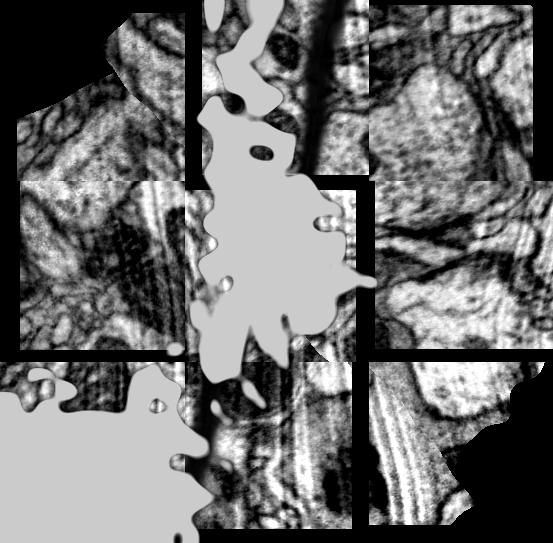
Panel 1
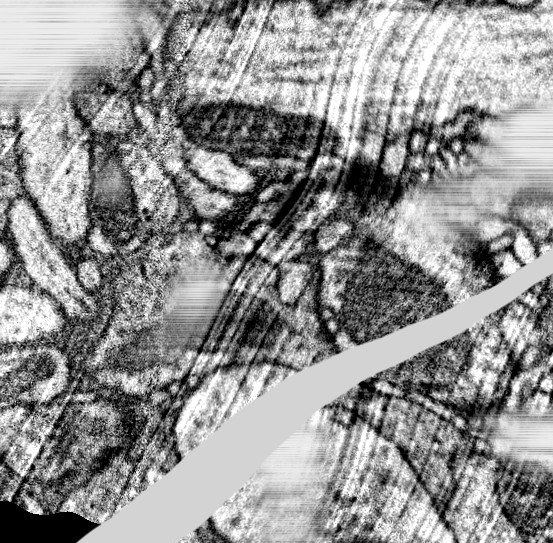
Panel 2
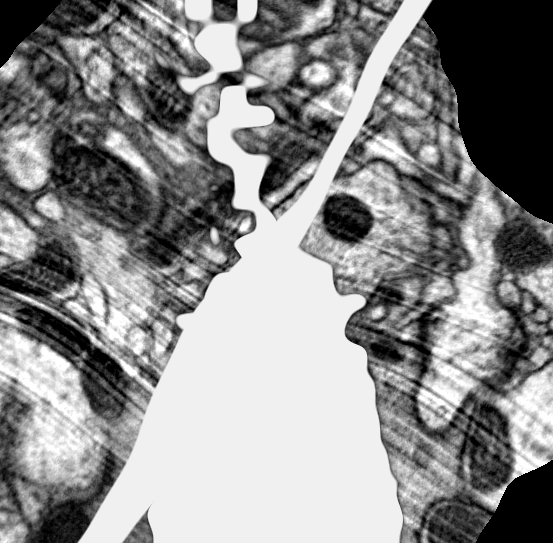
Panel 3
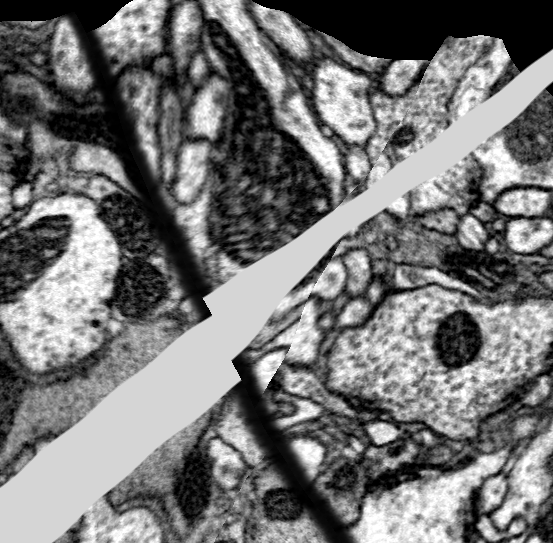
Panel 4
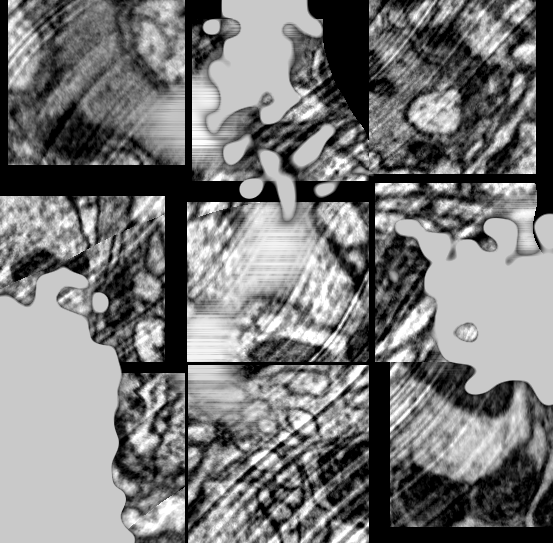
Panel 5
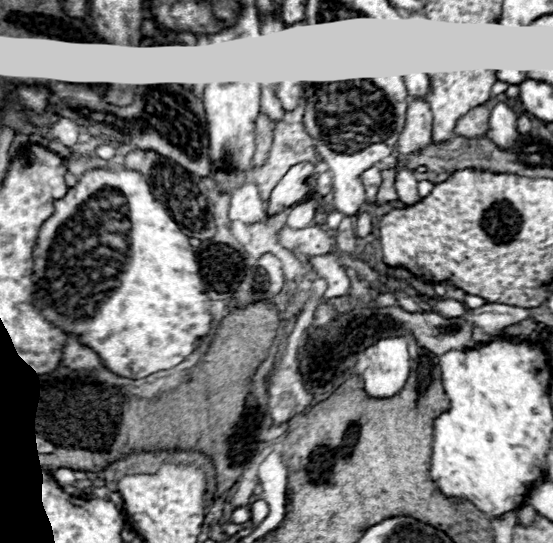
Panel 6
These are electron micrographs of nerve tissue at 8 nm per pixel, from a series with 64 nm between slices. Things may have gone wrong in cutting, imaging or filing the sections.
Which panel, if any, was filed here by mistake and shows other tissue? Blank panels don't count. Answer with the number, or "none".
2

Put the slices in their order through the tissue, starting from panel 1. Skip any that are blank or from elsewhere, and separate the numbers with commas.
1, 6, 5, 4, 3

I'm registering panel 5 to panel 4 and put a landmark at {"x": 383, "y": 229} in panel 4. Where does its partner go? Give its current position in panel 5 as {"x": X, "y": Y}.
{"x": 322, "y": 523}

